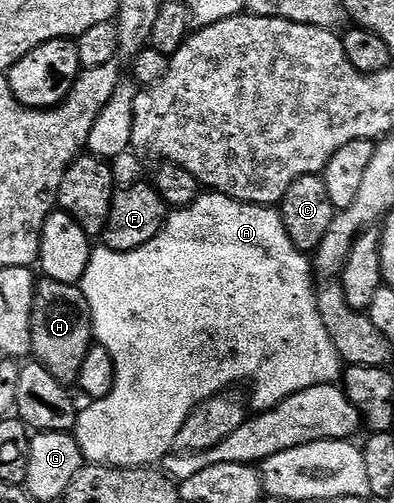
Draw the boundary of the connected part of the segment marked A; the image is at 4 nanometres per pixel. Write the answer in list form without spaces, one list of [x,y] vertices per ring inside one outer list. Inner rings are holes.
[[[213,192],[199,193],[197,200],[190,206],[175,209],[166,219],[166,225],[148,244],[136,248],[132,252],[116,252],[105,248],[95,249],[90,256],[90,263],[81,280],[81,288],[90,305],[90,315],[94,321],[94,337],[97,345],[110,353],[114,365],[114,386],[110,394],[98,401],[91,401],[87,410],[83,409],[74,425],[73,435],[78,439],[83,459],[96,466],[122,467],[153,467],[161,463],[167,454],[174,450],[176,435],[184,428],[184,420],[202,402],[207,402],[216,394],[229,391],[237,382],[247,378],[252,385],[258,386],[255,392],[254,410],[269,410],[272,402],[270,390],[293,392],[334,384],[343,377],[344,363],[338,357],[332,344],[332,336],[328,336],[328,328],[324,328],[324,320],[320,320],[315,275],[312,273],[312,262],[303,251],[292,244],[288,232],[284,228],[284,220],[277,209],[268,206],[253,206],[251,202],[238,202],[223,194]]]

